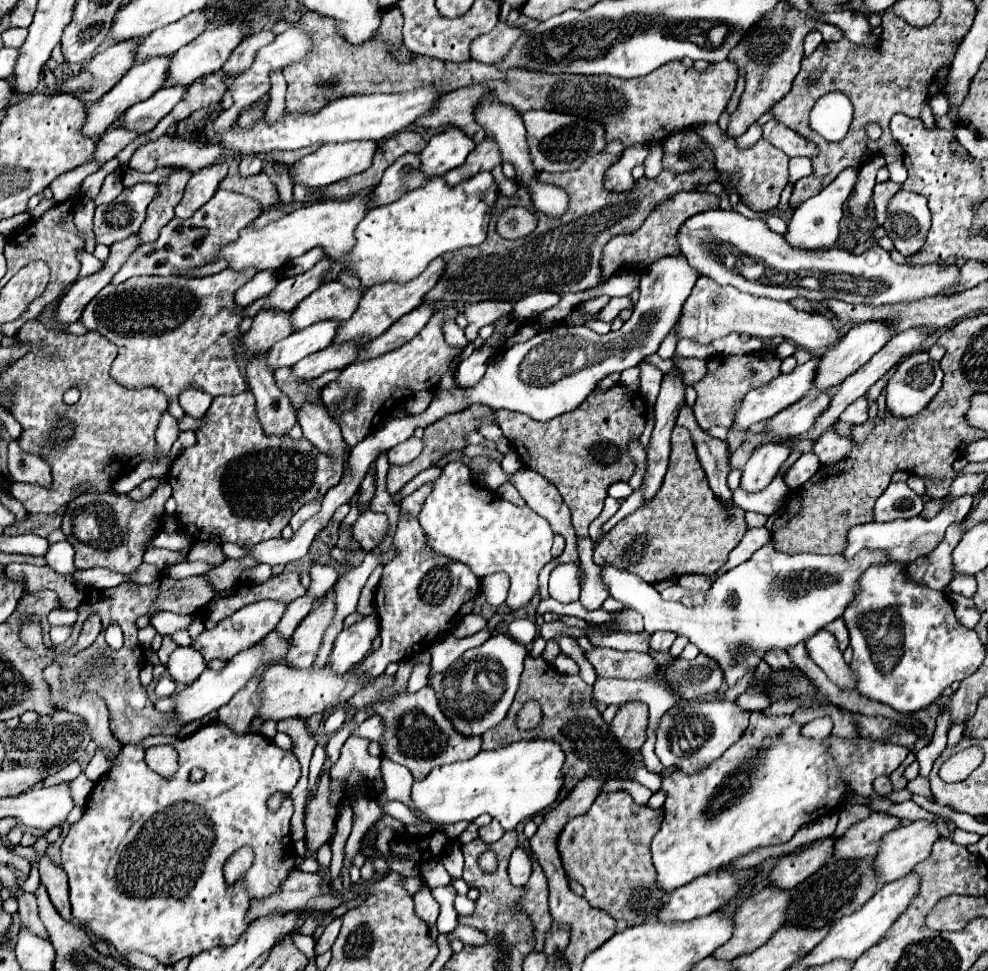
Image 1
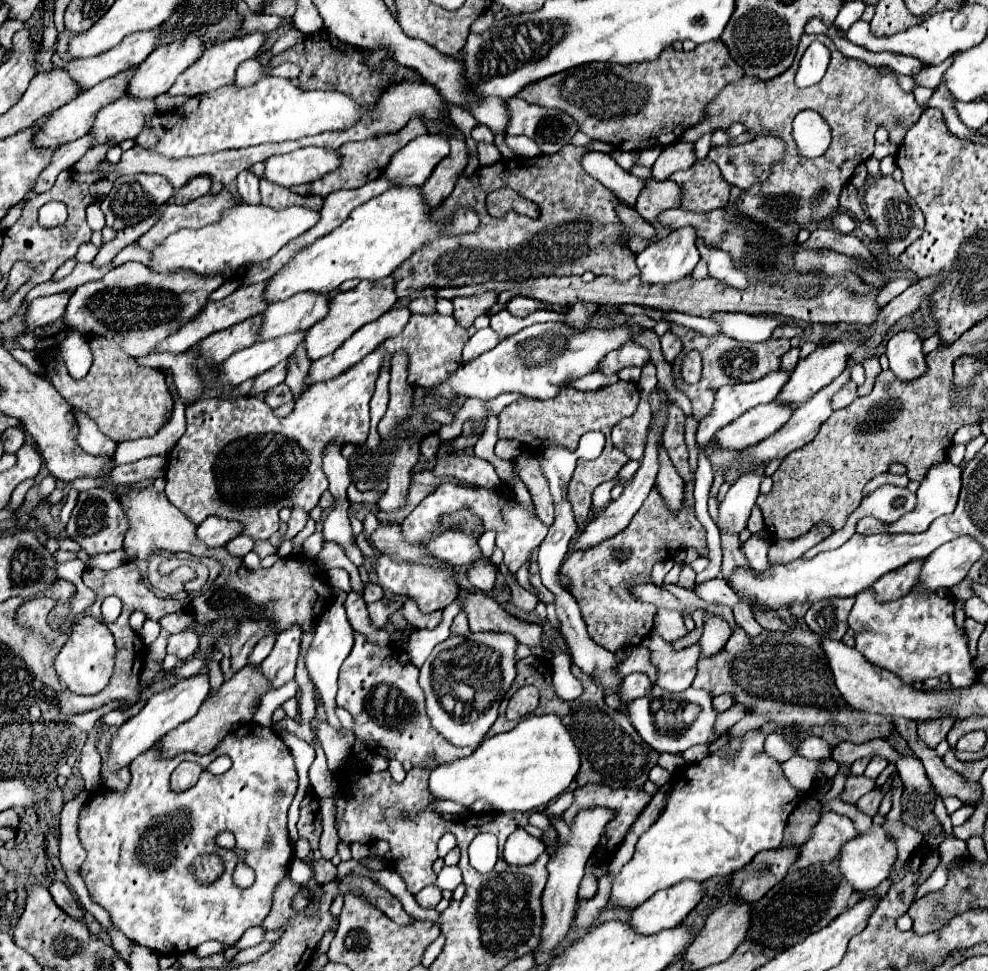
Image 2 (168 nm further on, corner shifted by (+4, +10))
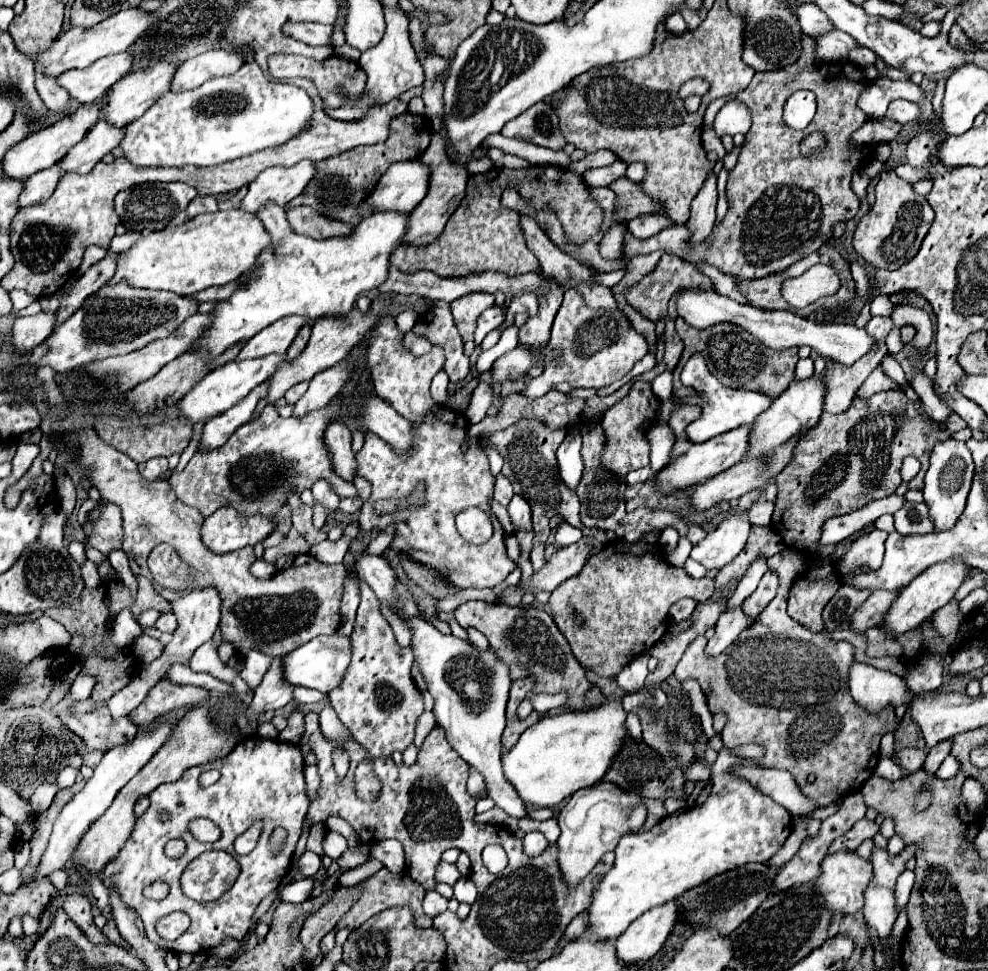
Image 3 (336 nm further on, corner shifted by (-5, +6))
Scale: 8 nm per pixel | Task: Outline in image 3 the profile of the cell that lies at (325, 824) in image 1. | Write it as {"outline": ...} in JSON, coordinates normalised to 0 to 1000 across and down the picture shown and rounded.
{"outline":[[[319,849],[317,853],[315,853],[315,857],[313,857],[313,863],[311,863],[311,875],[315,875],[315,877],[319,877],[319,880],[327,880],[327,873],[325,873],[325,865],[327,865],[327,861],[329,861],[329,851],[327,849]]]}

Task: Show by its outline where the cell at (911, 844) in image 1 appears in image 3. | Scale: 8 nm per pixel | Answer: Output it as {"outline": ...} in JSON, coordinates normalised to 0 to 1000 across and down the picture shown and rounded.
{"outline":[[[847,877],[831,888],[831,902],[823,906],[823,915],[835,927],[835,935],[845,941],[861,941],[873,935],[873,919],[884,904],[884,892],[865,877]]]}

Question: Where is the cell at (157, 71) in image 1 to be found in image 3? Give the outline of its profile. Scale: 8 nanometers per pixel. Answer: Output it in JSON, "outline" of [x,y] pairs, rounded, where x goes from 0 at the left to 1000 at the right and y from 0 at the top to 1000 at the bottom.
{"outline":[[[96,105],[90,109],[80,109],[76,117],[62,122],[60,126],[56,126],[50,132],[29,138],[25,144],[21,144],[13,152],[9,152],[7,159],[1,163],[1,173],[3,173],[5,183],[27,185],[29,181],[37,179],[39,175],[52,173],[58,165],[62,165],[62,161],[66,161],[66,157],[70,157],[70,152],[74,152],[78,146],[82,146],[86,136],[100,124],[100,115],[102,115],[102,105]]]}

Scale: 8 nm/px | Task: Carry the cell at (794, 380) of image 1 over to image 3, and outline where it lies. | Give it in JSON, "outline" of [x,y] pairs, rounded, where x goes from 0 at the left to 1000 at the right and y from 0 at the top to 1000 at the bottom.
{"outline":[[[699,367],[697,373],[693,375],[691,383],[689,383],[689,393],[693,398],[701,398],[703,404],[710,408],[712,412],[712,424],[705,433],[701,433],[695,441],[693,447],[695,451],[703,457],[703,455],[716,455],[732,445],[738,445],[742,441],[754,439],[754,437],[762,437],[764,430],[774,424],[780,416],[780,410],[768,406],[768,404],[756,404],[756,402],[742,402],[732,398],[714,377],[714,371],[710,371],[710,367]]]}

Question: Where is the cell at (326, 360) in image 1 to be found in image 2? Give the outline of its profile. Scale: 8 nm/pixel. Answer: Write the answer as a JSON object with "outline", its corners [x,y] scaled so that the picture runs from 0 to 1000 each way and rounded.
{"outline":[[[285,371],[283,375],[279,375],[279,377],[273,379],[271,383],[263,385],[263,387],[259,389],[255,402],[251,404],[251,408],[257,408],[257,406],[263,406],[263,404],[269,404],[271,400],[285,395],[287,389],[289,389],[289,381],[291,381],[291,371]]]}

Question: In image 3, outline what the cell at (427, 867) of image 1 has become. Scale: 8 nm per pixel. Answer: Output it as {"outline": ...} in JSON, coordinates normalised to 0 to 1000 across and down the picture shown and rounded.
{"outline":[[[444,888],[442,890],[442,898],[440,898],[440,906],[442,908],[450,908],[454,912],[461,912],[461,908],[467,904],[465,896],[461,890],[452,890],[452,888]]]}

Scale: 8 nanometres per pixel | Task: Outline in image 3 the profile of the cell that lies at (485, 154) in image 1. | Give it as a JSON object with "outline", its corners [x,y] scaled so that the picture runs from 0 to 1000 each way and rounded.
{"outline":[[[438,136],[436,138],[436,146],[434,152],[428,157],[426,161],[428,169],[434,169],[436,179],[434,179],[434,194],[432,194],[432,202],[422,210],[422,214],[414,220],[414,229],[412,229],[412,237],[408,243],[408,251],[436,251],[442,243],[446,243],[454,222],[463,216],[465,206],[471,202],[471,192],[475,185],[475,177],[456,167],[450,159],[450,144]]]}

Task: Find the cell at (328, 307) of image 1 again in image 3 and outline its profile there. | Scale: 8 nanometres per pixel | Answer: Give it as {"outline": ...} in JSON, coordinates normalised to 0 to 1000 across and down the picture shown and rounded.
{"outline":[[[290,325],[288,330],[280,330],[280,334],[266,338],[256,350],[250,350],[244,363],[240,365],[238,373],[290,363],[293,354],[297,352],[297,346],[301,346],[305,334],[309,332],[311,330],[305,330],[305,325]]]}

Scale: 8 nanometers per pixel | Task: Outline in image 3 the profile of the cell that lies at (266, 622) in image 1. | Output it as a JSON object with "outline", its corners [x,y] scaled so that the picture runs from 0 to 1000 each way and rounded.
{"outline":[[[167,630],[167,632],[163,632],[163,634],[159,636],[157,647],[163,649],[163,651],[175,651],[175,649],[179,647],[179,639],[177,639],[177,634],[175,634],[173,630]]]}

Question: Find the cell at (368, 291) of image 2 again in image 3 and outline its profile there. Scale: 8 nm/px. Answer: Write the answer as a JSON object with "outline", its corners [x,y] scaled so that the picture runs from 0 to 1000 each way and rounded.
{"outline":[[[392,303],[388,307],[382,305],[376,311],[376,319],[371,323],[367,323],[363,319],[357,319],[357,321],[353,321],[353,325],[349,325],[349,330],[321,330],[319,336],[317,336],[317,340],[315,340],[315,348],[313,348],[309,360],[305,363],[305,367],[301,367],[299,371],[286,371],[280,377],[280,383],[276,383],[276,387],[270,391],[272,393],[272,406],[260,416],[256,433],[260,433],[264,428],[264,424],[266,424],[266,420],[270,416],[278,416],[282,410],[286,410],[286,406],[295,398],[299,398],[299,395],[303,395],[307,391],[315,391],[319,385],[323,385],[323,383],[339,377],[341,373],[345,373],[355,363],[355,358],[361,356],[367,350],[367,346],[378,338],[378,334],[382,332],[382,327],[388,323],[390,315],[394,315],[392,307],[394,307]]]}

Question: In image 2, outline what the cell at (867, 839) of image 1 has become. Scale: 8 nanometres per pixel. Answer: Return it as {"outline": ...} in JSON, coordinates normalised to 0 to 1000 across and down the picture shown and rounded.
{"outline":[[[834,836],[820,865],[810,871],[810,882],[804,894],[818,894],[826,888],[846,886],[852,871],[866,861],[868,855],[858,840],[850,840],[846,836]]]}

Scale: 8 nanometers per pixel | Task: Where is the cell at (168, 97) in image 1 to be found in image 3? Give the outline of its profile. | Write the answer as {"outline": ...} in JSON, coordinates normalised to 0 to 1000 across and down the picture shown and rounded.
{"outline":[[[100,124],[88,136],[88,140],[80,148],[76,148],[68,157],[68,161],[62,163],[62,175],[66,179],[88,179],[106,159],[118,152],[118,148],[122,148],[122,140],[127,140],[124,132],[114,132],[112,128],[106,128],[106,124]]]}

